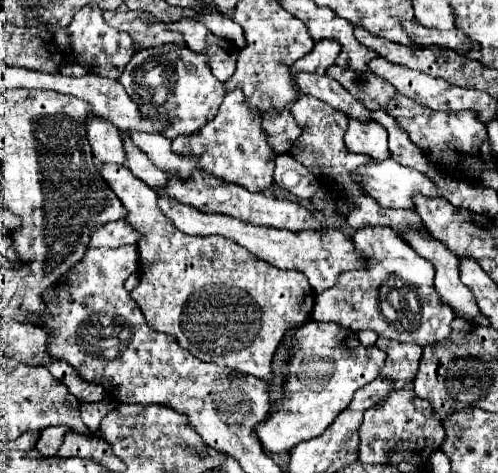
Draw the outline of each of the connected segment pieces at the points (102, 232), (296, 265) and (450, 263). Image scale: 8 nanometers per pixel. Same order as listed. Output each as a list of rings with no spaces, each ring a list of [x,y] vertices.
[[[120,221],[106,223],[104,227],[96,229],[90,239],[90,247],[122,247],[122,245],[136,245],[140,233],[130,225]]]
[[[160,199],[158,201],[162,213],[174,223],[176,229],[180,229],[186,235],[198,235],[198,237],[206,237],[206,235],[218,235],[224,239],[232,239],[238,245],[246,247],[248,251],[256,253],[256,257],[280,267],[280,269],[296,269],[300,273],[306,275],[306,279],[310,281],[310,287],[320,293],[326,287],[332,287],[336,283],[336,275],[348,269],[360,269],[366,265],[366,261],[356,255],[356,251],[352,249],[352,239],[348,239],[344,233],[336,231],[336,229],[328,229],[328,235],[308,235],[308,231],[304,231],[304,235],[290,235],[290,231],[280,231],[274,227],[262,227],[262,225],[252,225],[240,219],[234,219],[230,215],[214,215],[214,213],[202,213],[196,211],[194,207],[176,203],[172,199]]]
[[[408,231],[404,235],[404,241],[410,243],[418,255],[422,255],[424,259],[428,259],[434,265],[434,269],[436,269],[434,287],[436,287],[442,303],[452,307],[452,311],[462,319],[478,317],[480,311],[478,311],[476,299],[474,299],[472,291],[460,281],[460,275],[458,275],[460,261],[456,259],[456,255],[452,255],[452,251],[448,251],[434,237],[424,237],[416,231]]]

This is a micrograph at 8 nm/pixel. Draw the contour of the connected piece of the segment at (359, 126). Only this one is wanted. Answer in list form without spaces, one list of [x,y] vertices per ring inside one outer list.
[[[350,119],[348,131],[344,135],[344,143],[352,153],[364,153],[374,161],[382,161],[390,157],[386,129],[376,121],[356,123],[356,119]]]

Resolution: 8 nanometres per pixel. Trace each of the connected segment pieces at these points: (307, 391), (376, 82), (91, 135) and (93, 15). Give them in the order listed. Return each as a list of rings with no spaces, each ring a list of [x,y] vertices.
[[[308,321],[296,329],[294,337],[298,349],[288,363],[290,375],[284,383],[282,399],[254,429],[266,453],[286,453],[292,445],[318,437],[336,415],[348,407],[352,395],[378,377],[378,371],[384,365],[384,351],[360,345],[356,333],[336,327],[336,323]]]
[[[337,65],[328,69],[328,75],[340,81],[340,85],[370,111],[386,111],[388,103],[398,95],[388,81],[376,75],[352,75],[352,71],[344,71]]]
[[[92,115],[88,117],[86,133],[88,133],[88,143],[92,147],[94,159],[98,163],[114,163],[114,165],[126,163],[124,141],[120,137],[120,131],[112,123]]]
[[[88,3],[80,11],[76,11],[72,23],[54,35],[54,43],[64,53],[64,57],[72,55],[80,65],[88,69],[90,75],[100,75],[106,79],[118,79],[124,73],[132,55],[136,53],[132,37],[124,31],[112,29],[104,21],[102,11],[100,7],[96,7],[96,3]]]

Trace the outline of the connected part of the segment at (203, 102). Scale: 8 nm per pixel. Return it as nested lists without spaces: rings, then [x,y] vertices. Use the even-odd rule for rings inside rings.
[[[164,45],[160,49],[160,57],[164,57],[164,61],[170,63],[172,67],[172,77],[174,77],[174,89],[170,91],[168,99],[164,105],[156,105],[154,101],[148,101],[140,95],[136,95],[134,91],[134,79],[130,79],[130,83],[124,83],[126,85],[126,91],[130,93],[130,97],[134,101],[138,101],[140,105],[140,113],[142,117],[146,119],[164,119],[168,125],[166,129],[162,129],[162,135],[168,137],[168,139],[176,139],[178,135],[192,135],[196,131],[200,131],[210,119],[212,115],[216,115],[224,95],[226,95],[226,89],[224,89],[224,83],[220,83],[212,71],[210,71],[210,57],[206,53],[196,53],[188,47],[174,47],[174,45]]]

